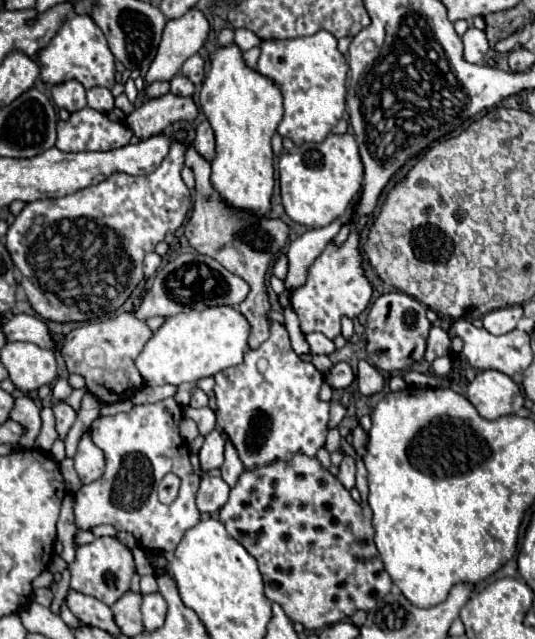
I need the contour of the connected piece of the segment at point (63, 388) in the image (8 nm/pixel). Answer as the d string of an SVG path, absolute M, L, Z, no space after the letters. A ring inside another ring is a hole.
M58 379L54 383L54 387L52 387L54 399L66 399L70 393L72 393L72 387L70 387L70 383L66 379Z

